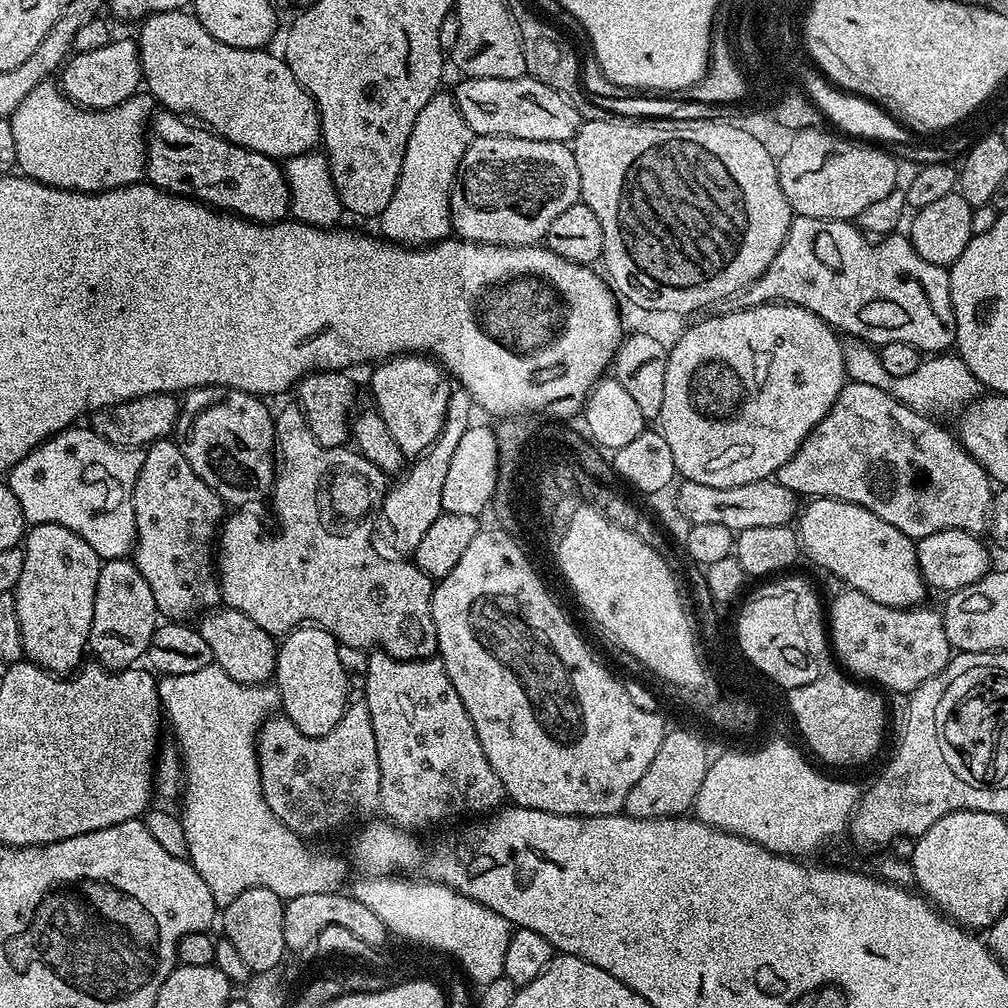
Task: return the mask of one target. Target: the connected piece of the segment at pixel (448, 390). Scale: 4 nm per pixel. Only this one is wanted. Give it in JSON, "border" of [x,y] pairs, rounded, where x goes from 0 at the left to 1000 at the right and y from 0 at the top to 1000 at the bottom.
{"border":[[[420,351],[390,353],[388,357],[374,360],[368,369],[369,393],[373,396],[371,405],[376,409],[379,419],[383,419],[383,427],[387,427],[387,431],[391,431],[391,438],[395,438],[401,453],[412,454],[419,451],[433,438],[440,422],[444,396],[450,387],[444,370],[437,364],[432,356]]]}

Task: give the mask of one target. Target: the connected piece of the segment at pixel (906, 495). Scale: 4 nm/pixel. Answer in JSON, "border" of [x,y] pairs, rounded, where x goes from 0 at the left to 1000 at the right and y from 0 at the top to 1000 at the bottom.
{"border":[[[838,380],[819,415],[808,423],[784,458],[771,466],[768,475],[794,494],[838,496],[855,502],[871,510],[875,518],[891,522],[895,530],[906,534],[947,524],[967,530],[975,529],[975,524],[977,527],[982,520],[985,477],[976,463],[956,445],[951,436],[925,417],[928,416],[900,405],[868,383]]]}

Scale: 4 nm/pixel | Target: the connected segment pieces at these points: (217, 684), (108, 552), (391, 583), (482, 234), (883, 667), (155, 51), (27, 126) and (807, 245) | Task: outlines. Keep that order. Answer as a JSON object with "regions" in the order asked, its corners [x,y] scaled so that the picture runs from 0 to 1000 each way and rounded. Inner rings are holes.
{"regions":[[[[213,657],[208,661],[204,661],[200,665],[192,665],[192,669],[177,669],[176,671],[159,671],[157,675],[157,688],[159,689],[159,697],[161,699],[162,709],[171,717],[171,726],[175,729],[173,735],[174,741],[178,745],[179,757],[182,759],[182,775],[181,775],[181,793],[183,799],[177,802],[177,809],[183,826],[185,827],[185,839],[187,840],[186,852],[190,854],[191,859],[196,863],[196,867],[200,869],[200,873],[208,882],[208,887],[212,888],[215,900],[221,901],[232,895],[237,887],[243,885],[244,882],[260,881],[271,883],[280,894],[298,891],[303,887],[317,886],[333,886],[340,884],[341,875],[345,871],[345,861],[347,857],[344,852],[341,853],[337,849],[332,849],[329,845],[306,845],[306,841],[301,832],[289,825],[286,820],[272,808],[272,804],[268,804],[268,800],[264,800],[264,792],[260,788],[260,776],[258,775],[258,757],[254,751],[254,732],[258,728],[258,721],[262,719],[263,714],[271,709],[278,702],[278,687],[273,681],[259,681],[256,679],[241,679],[240,677],[232,677],[232,673],[228,673],[228,669],[224,669],[224,665],[220,665]]],[[[72,423],[42,438],[22,458],[7,469],[6,478],[22,502],[22,510],[29,521],[57,520],[73,526],[99,552],[100,557],[122,556],[132,547],[135,538],[135,515],[133,514],[133,482],[141,466],[143,444],[118,444],[105,438],[90,424]]],[[[297,403],[282,405],[279,407],[278,410],[275,408],[272,413],[272,420],[274,422],[276,467],[268,489],[268,497],[270,496],[270,504],[272,507],[274,507],[274,529],[269,532],[268,529],[262,528],[261,522],[258,521],[257,514],[254,513],[252,509],[250,509],[250,506],[231,507],[234,509],[232,509],[231,512],[229,509],[229,511],[227,511],[225,515],[221,517],[220,523],[216,529],[216,574],[218,576],[219,596],[221,596],[221,598],[225,600],[225,602],[236,605],[240,609],[244,609],[244,613],[248,613],[248,617],[252,617],[254,620],[260,621],[260,625],[269,627],[271,632],[274,633],[281,632],[283,629],[289,627],[291,623],[297,623],[299,621],[307,619],[314,623],[321,623],[337,639],[342,639],[343,641],[355,641],[356,643],[360,643],[362,645],[376,644],[376,646],[383,647],[386,651],[390,651],[393,655],[423,655],[432,652],[434,650],[435,644],[433,642],[433,626],[431,625],[431,613],[429,612],[429,584],[431,582],[431,576],[429,572],[423,570],[423,568],[421,568],[421,566],[408,555],[393,554],[397,556],[384,556],[383,553],[376,552],[376,550],[373,549],[371,545],[369,545],[369,527],[372,526],[373,516],[375,520],[375,513],[378,511],[379,505],[381,503],[381,490],[383,487],[383,479],[381,480],[381,476],[383,476],[383,469],[381,469],[375,462],[371,462],[370,460],[368,460],[363,453],[357,451],[356,447],[350,446],[348,443],[338,442],[336,444],[324,444],[323,442],[319,442],[318,440],[316,440],[316,438],[312,435],[312,431],[308,431],[308,423],[304,419],[302,409],[300,406],[298,406]]],[[[472,135],[464,142],[462,153],[452,170],[452,182],[448,184],[448,228],[455,237],[469,238],[472,242],[493,242],[494,244],[535,243],[546,228],[550,216],[565,208],[575,198],[575,178],[573,161],[569,161],[566,146],[561,141],[530,141],[526,137],[506,137],[505,135]]],[[[838,582],[830,591],[824,592],[823,598],[825,604],[822,607],[820,604],[819,619],[823,624],[823,639],[827,644],[828,654],[830,651],[846,672],[862,680],[881,683],[882,688],[904,688],[911,681],[915,681],[915,677],[927,673],[927,669],[935,666],[946,650],[945,641],[938,633],[936,610],[932,606],[919,608],[917,619],[905,619],[906,608],[902,604],[875,601],[875,597],[867,597],[867,593],[859,593],[859,589],[843,582]]],[[[187,10],[152,12],[139,26],[142,82],[160,108],[193,117],[221,139],[278,161],[309,152],[318,142],[317,111],[277,55],[224,46]]],[[[46,78],[34,85],[12,111],[16,167],[29,179],[49,183],[52,187],[70,187],[73,190],[101,190],[140,182],[147,165],[147,145],[143,141],[131,143],[132,100],[126,99],[112,107],[81,107],[63,94],[59,82],[52,82]]],[[[787,213],[786,223],[782,229],[780,240],[776,244],[776,248],[772,248],[768,260],[764,260],[764,264],[751,278],[744,280],[740,285],[736,288],[732,288],[726,294],[721,294],[719,298],[715,298],[712,303],[713,309],[733,310],[736,306],[747,306],[748,304],[756,304],[757,302],[767,300],[791,302],[800,308],[804,308],[809,313],[815,315],[834,330],[842,329],[840,331],[842,334],[858,338],[865,343],[882,341],[883,339],[899,339],[903,343],[913,346],[914,350],[917,351],[936,350],[938,347],[943,346],[948,339],[948,316],[946,315],[944,297],[942,296],[942,280],[940,279],[941,267],[936,262],[919,260],[919,256],[915,256],[911,252],[911,248],[907,248],[904,237],[902,237],[900,233],[893,233],[894,232],[886,232],[866,240],[858,231],[854,230],[853,227],[849,225],[848,221],[840,218],[816,218],[815,216]]]]}

